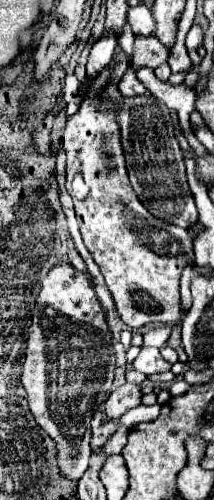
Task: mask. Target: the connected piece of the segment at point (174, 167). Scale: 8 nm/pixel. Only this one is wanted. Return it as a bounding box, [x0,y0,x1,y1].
[103,49,197,229]

